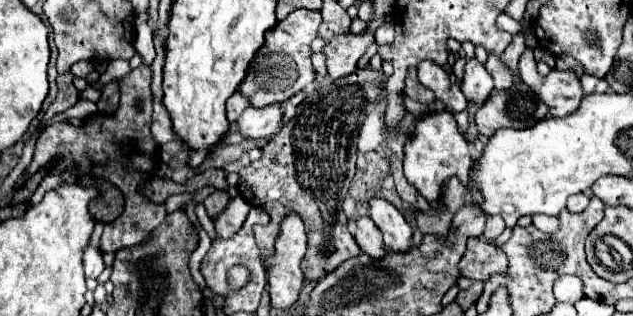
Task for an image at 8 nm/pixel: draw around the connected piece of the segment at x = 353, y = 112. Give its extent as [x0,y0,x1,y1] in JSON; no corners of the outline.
[239,70,387,280]

